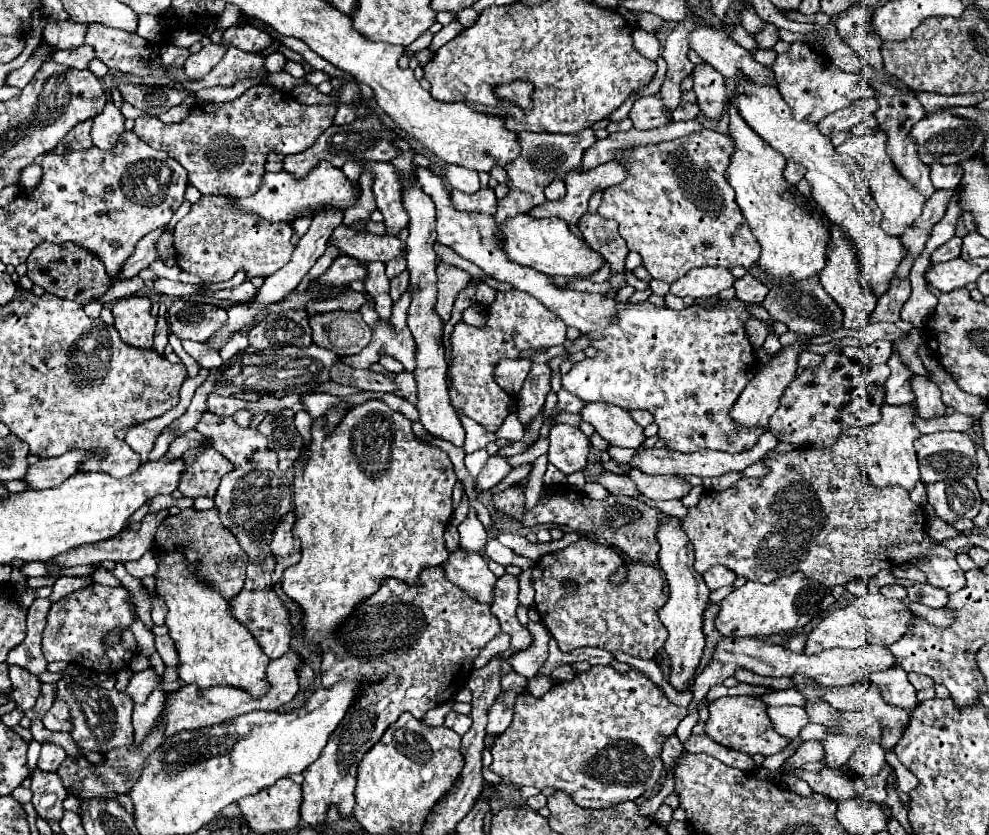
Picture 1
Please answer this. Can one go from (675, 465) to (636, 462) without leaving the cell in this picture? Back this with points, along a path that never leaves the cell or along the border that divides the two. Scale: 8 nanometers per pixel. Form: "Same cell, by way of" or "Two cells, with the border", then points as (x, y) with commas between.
Same cell, by way of (656, 468)

